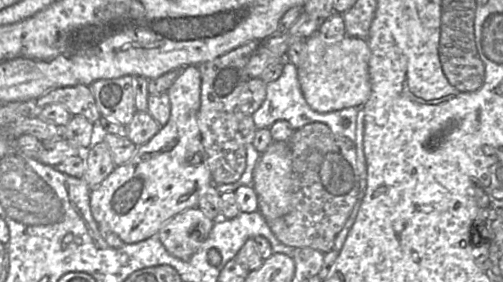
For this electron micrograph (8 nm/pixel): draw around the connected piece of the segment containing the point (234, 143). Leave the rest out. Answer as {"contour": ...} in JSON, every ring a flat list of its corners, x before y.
{"contour":[[250,41,213,60,195,65,201,74,201,103,197,121,214,185,238,181,246,169,248,150,253,147,257,128,252,115,238,110,238,100,244,84,251,79,259,78,244,75,244,68,257,52,259,42]]}

